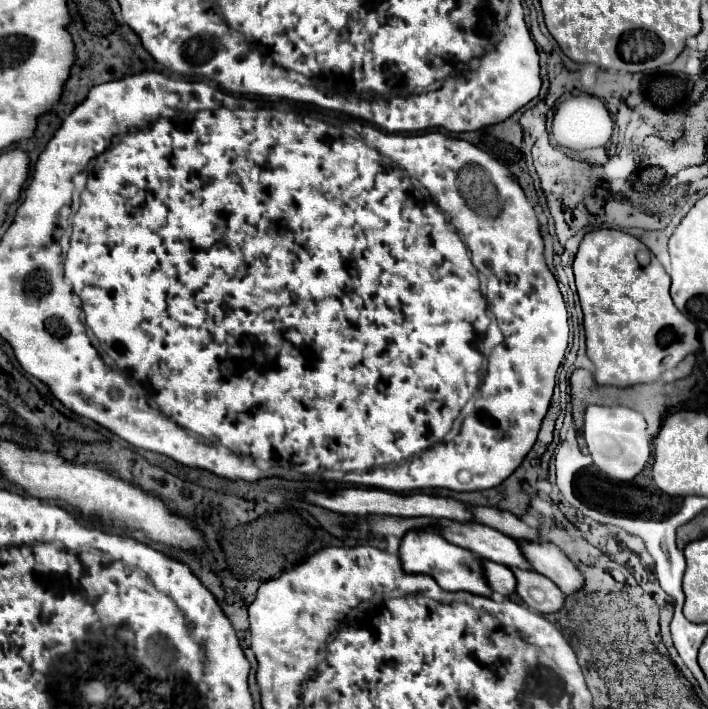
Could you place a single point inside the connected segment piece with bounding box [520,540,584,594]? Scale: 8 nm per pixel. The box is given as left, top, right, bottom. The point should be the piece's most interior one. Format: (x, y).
(547, 559)

